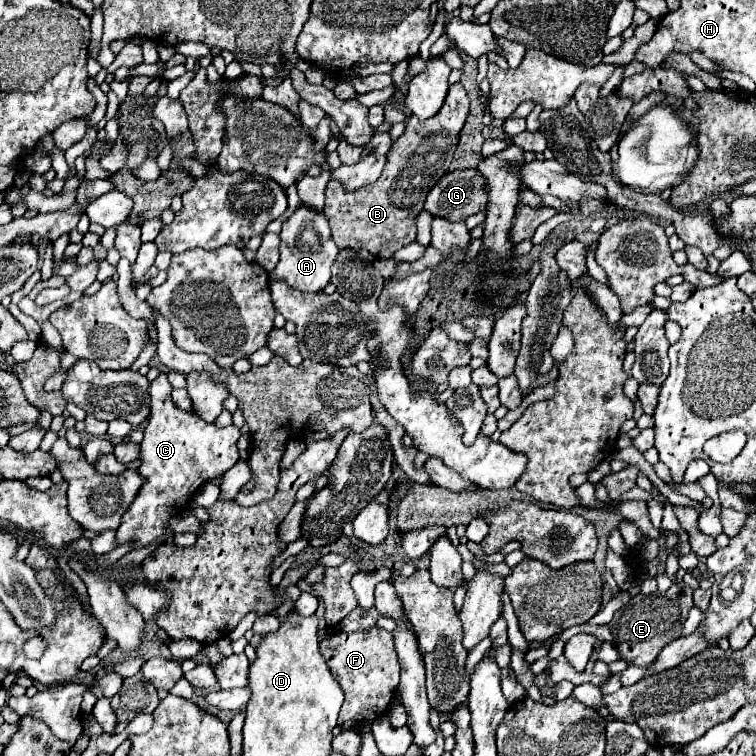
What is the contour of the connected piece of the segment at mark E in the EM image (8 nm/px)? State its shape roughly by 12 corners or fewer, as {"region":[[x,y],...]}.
{"region":[[683,582],[641,592],[609,622],[615,648],[649,666],[693,606]]}

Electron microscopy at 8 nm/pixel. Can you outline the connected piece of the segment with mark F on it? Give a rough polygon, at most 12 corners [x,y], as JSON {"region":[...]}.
{"region":[[391,632],[321,640],[345,692],[339,724],[385,714],[399,684]]}

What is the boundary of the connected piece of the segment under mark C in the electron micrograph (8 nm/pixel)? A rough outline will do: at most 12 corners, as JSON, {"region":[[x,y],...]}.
{"region":[[149,386],[147,482],[117,528],[137,548],[167,532],[237,460],[237,426],[217,428]]}

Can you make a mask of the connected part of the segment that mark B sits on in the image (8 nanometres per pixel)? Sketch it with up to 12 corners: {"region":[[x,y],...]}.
{"region":[[469,98],[407,118],[381,178],[329,180],[339,248],[377,258],[415,242],[427,192],[449,170]]}

